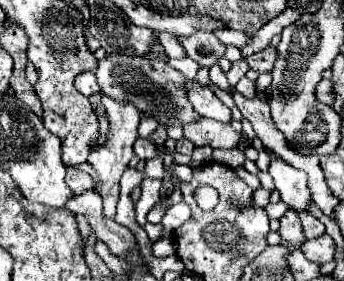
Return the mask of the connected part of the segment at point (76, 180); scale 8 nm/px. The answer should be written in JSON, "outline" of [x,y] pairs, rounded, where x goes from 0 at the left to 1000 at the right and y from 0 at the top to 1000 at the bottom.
{"outline":[[[201,594],[201,601],[195,601],[189,644],[195,644],[195,658],[212,673],[218,694],[235,694],[235,687],[270,673],[270,637],[265,637],[265,623],[259,623],[259,616],[241,616],[241,609],[218,601],[218,594]]]}

